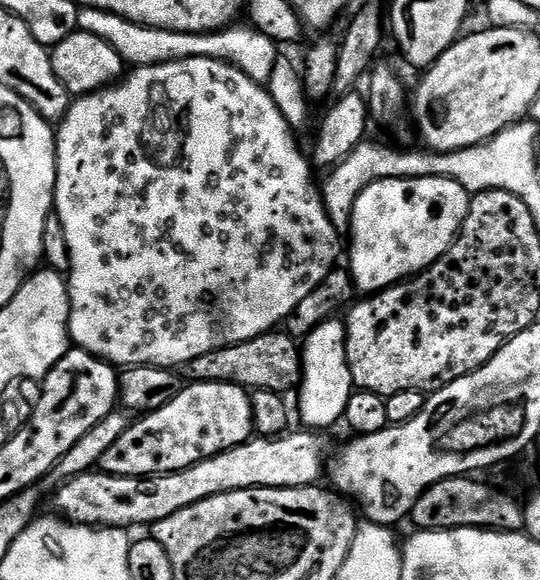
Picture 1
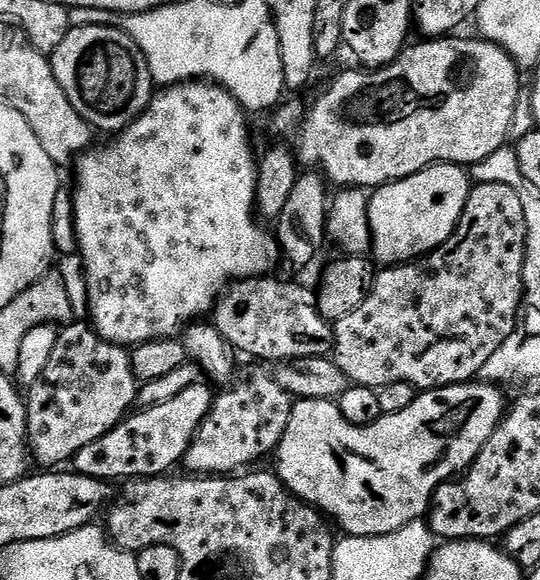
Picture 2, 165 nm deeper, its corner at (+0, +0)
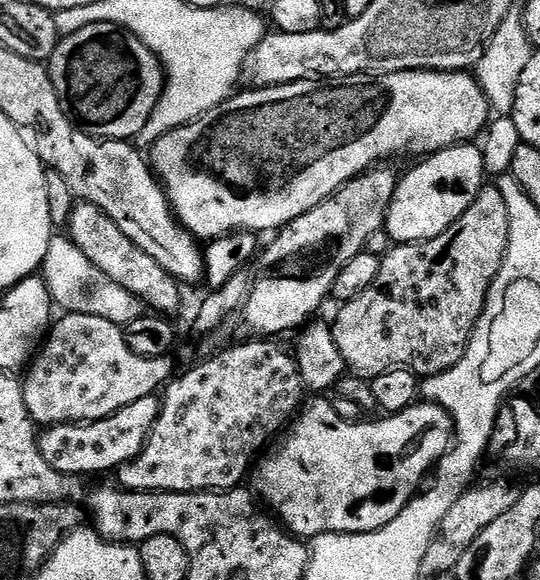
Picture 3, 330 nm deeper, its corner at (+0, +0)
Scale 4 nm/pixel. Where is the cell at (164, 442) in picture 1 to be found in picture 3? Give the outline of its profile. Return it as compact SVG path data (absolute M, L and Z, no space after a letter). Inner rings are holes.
M155 395L138 398L130 406L122 406L112 416L90 420L87 424L53 424L39 433L42 458L67 476L89 478L99 472L115 473L123 464L128 464L144 449L144 442L152 432L162 404Z

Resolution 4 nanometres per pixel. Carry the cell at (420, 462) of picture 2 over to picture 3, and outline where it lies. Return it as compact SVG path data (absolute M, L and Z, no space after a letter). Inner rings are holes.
M331 399L313 400L316 401L291 421L288 437L259 461L260 469L258 464L250 476L251 487L258 493L259 499L273 508L271 511L278 517L279 523L297 538L315 538L325 534L353 536L382 530L394 522L398 514L402 514L413 496L421 491L424 475L435 469L454 443L452 415L437 404L417 402L405 412L380 418L384 420L351 424L336 413Z

